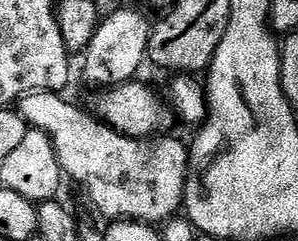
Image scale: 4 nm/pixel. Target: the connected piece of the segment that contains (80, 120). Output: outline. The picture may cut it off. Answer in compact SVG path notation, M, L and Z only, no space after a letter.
M32 92L18 101L20 117L29 129L44 132L58 154L60 171L77 180L88 191L92 204L109 221L138 220L159 225L184 207L184 191L190 167L190 148L180 140L157 134L146 140L132 140L101 122L91 111L75 108L59 92Z

